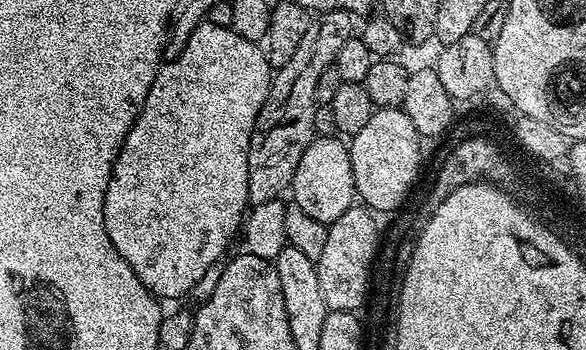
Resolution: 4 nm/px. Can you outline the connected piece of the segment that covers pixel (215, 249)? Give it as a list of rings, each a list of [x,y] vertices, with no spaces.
[[[201,21],[190,33],[190,41],[178,53],[178,57],[160,64],[160,72],[154,77],[154,85],[150,85],[150,93],[144,102],[144,108],[139,117],[134,121],[118,157],[114,161],[114,169],[110,177],[110,185],[106,185],[106,201],[104,202],[104,220],[106,221],[106,233],[110,233],[110,241],[114,249],[134,269],[138,281],[146,285],[146,289],[161,300],[176,299],[187,291],[192,291],[208,275],[208,270],[219,264],[225,258],[224,250],[232,243],[232,238],[237,238],[242,224],[249,210],[250,202],[247,193],[247,153],[251,147],[251,134],[254,133],[255,119],[259,110],[266,102],[270,93],[274,68],[268,64],[268,56],[265,48],[260,43],[246,41],[231,27],[214,25],[207,21]]]

